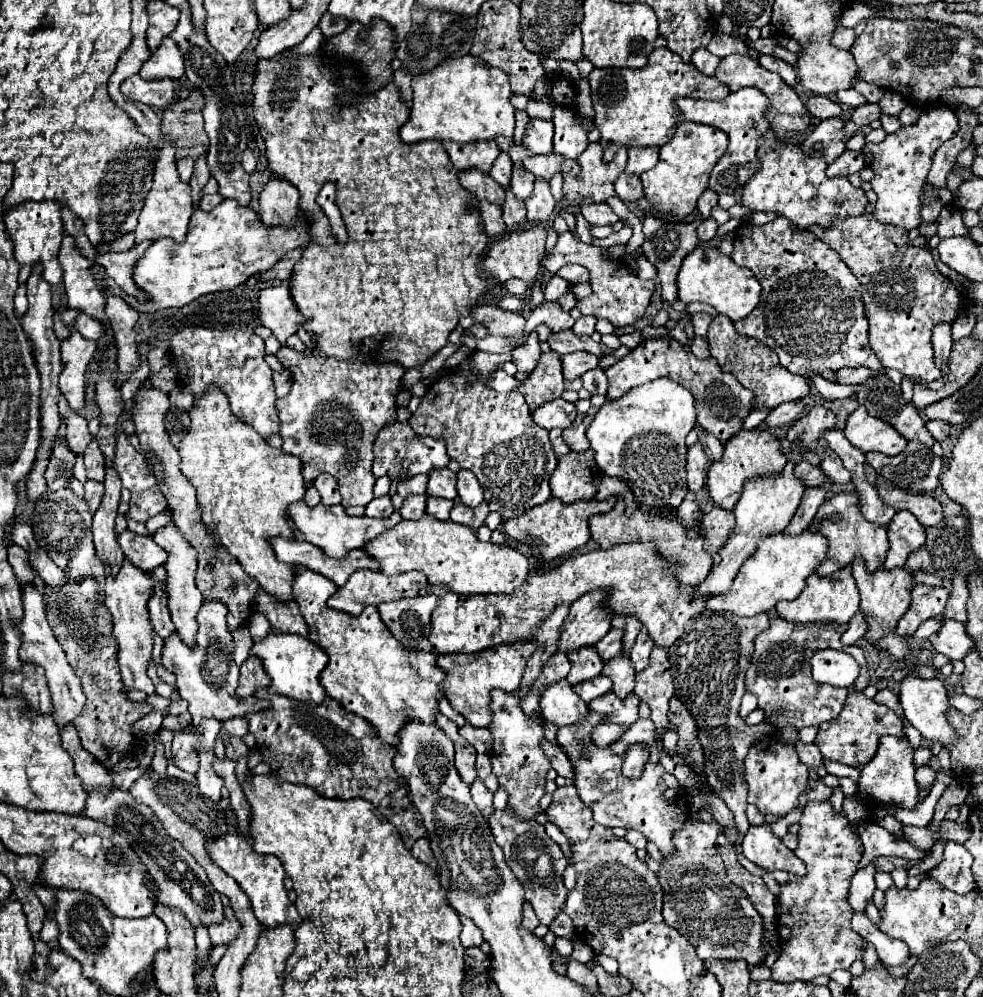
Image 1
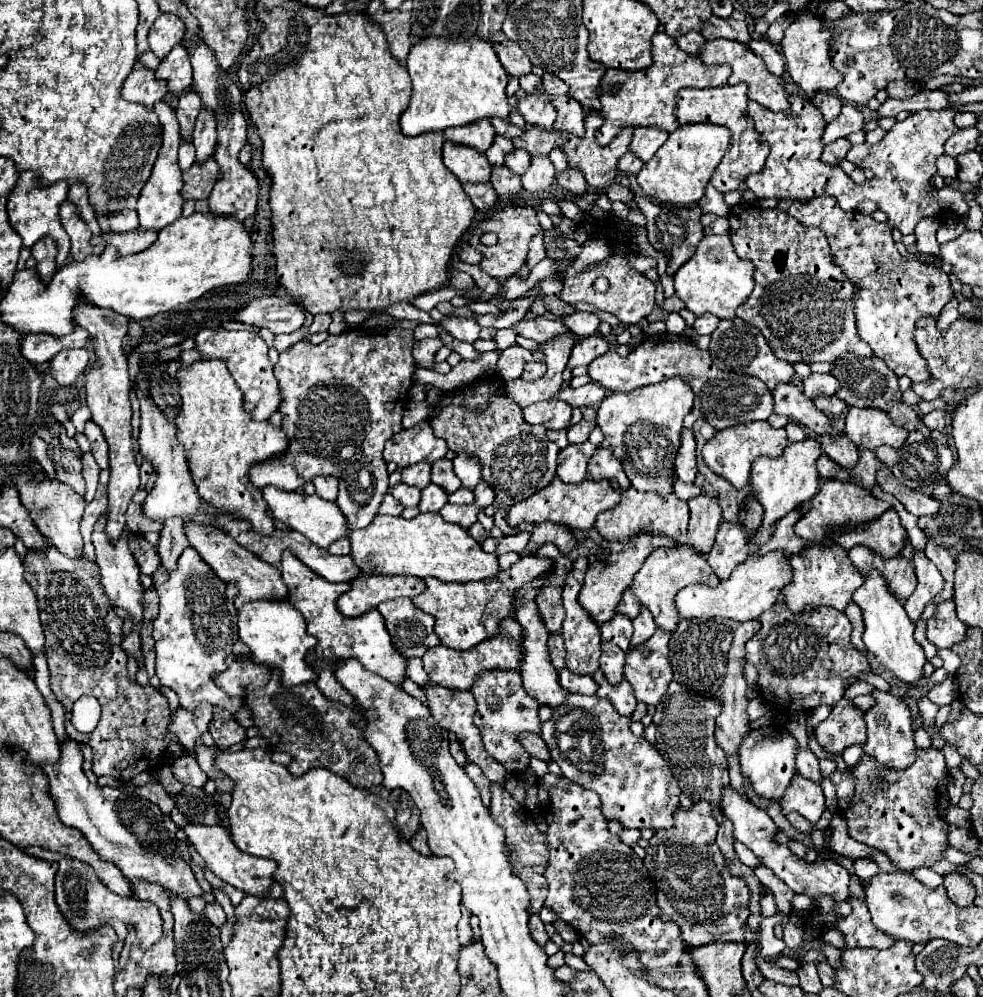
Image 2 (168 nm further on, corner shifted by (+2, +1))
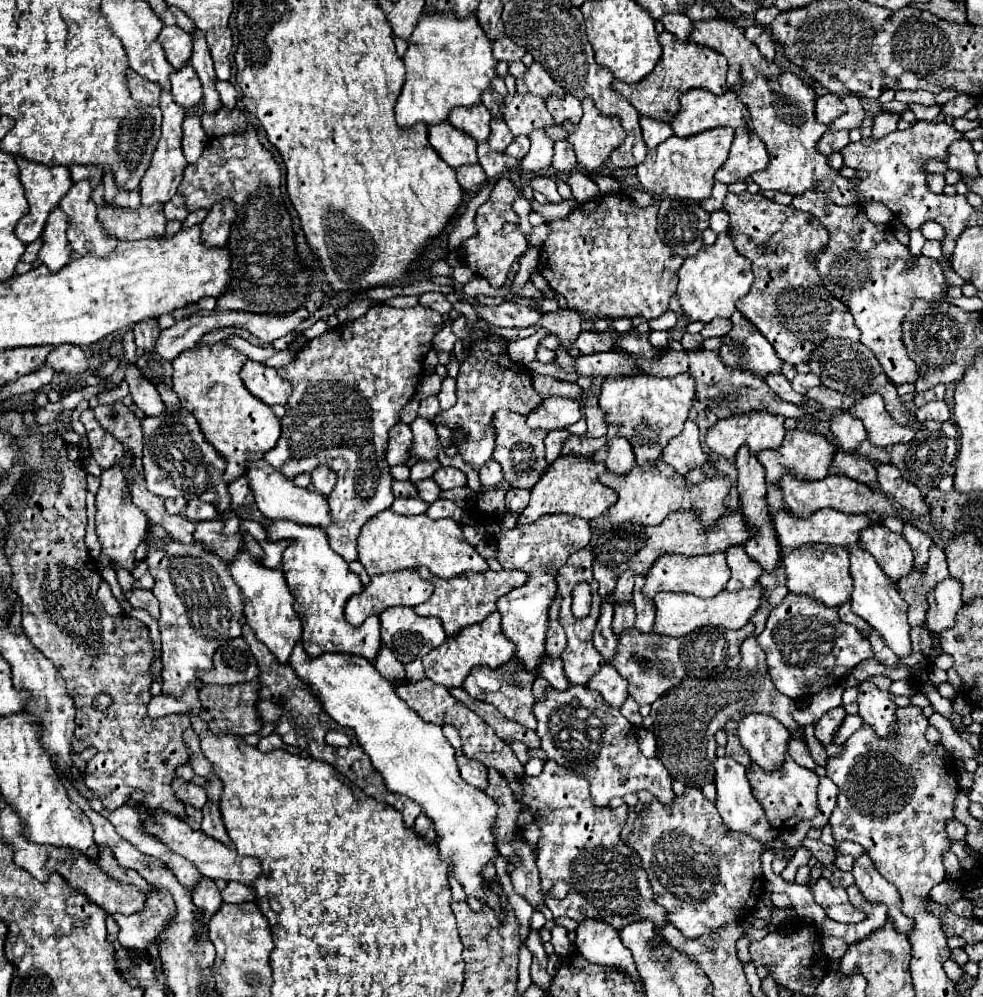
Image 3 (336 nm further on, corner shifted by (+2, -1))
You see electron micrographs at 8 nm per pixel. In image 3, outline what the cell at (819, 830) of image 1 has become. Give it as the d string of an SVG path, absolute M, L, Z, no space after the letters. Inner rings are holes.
M788 757L784 765L780 767L780 771L774 771L772 775L752 765L752 769L748 771L748 777L750 777L752 793L758 799L758 803L764 807L766 817L774 829L780 829L782 821L810 821L816 817L818 813L818 797L816 797L818 775L814 771L808 771L796 765L792 757Z

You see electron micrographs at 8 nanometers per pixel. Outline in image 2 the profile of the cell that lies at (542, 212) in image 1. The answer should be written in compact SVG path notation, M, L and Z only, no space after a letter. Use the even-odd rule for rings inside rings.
M532 157L530 167L522 175L522 187L528 195L544 195L550 191L556 169L548 157Z

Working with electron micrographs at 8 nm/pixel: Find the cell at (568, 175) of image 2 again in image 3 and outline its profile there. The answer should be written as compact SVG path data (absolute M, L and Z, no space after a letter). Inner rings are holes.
M556 141L554 143L554 157L552 157L552 167L558 173L572 173L578 163L576 157L572 155L572 145L568 141Z

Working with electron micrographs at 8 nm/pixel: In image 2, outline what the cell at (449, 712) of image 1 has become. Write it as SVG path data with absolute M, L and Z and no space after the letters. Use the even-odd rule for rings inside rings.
M414 657L414 659L408 659L408 667L406 667L406 675L418 683L418 685L424 685L428 683L428 675L422 671L422 659Z

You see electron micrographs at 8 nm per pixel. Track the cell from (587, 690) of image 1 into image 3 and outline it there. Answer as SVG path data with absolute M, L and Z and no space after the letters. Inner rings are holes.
M546 657L542 667L540 667L540 677L548 679L548 683L554 689L558 689L558 691L566 691L570 687L570 681L564 677L562 659L550 659L550 657Z

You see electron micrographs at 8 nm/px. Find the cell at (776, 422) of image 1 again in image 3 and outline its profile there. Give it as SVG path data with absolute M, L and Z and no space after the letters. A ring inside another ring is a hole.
M798 373L798 375L792 379L792 387L794 387L794 391L798 391L798 393L807 393L808 389L820 387L820 385L822 385L822 381L820 381L814 373L806 373L806 375Z

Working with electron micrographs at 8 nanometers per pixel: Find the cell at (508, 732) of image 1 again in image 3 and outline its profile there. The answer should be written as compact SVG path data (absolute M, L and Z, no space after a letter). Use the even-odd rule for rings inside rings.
M512 659L512 663L508 663L508 667L498 667L496 671L492 671L490 667L478 667L476 671L472 671L472 675L468 675L468 679L464 679L464 691L484 703L494 705L506 719L512 719L520 725L526 725L530 729L536 729L536 717L532 715L532 707L534 707L534 697L532 697L532 683L534 683L534 675L528 675L524 671L524 667L520 667L520 663L516 663L516 659Z

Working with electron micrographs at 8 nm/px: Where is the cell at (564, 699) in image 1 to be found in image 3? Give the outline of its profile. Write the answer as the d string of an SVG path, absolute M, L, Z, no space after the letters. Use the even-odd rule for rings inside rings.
M548 515L540 517L532 525L516 525L514 529L502 529L496 535L498 561L504 569L522 569L528 573L526 585L512 589L498 599L498 611L502 615L502 631L506 639L516 645L516 659L522 661L524 669L540 675L540 663L544 661L544 641L548 631L548 607L558 591L556 575L568 557L588 545L592 537L590 525L584 519L572 515Z

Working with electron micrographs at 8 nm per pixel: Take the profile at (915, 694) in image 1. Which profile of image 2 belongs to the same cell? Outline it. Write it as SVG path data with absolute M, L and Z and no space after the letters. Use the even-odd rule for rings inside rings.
M874 569L866 573L864 583L854 591L852 601L862 609L864 615L864 643L868 651L882 663L886 665L894 677L904 683L906 687L910 683L916 683L922 679L922 667L926 663L926 655L922 647L914 641L914 623L908 621L908 615L904 613L904 605L900 599L896 599L894 593L890 593L884 577Z

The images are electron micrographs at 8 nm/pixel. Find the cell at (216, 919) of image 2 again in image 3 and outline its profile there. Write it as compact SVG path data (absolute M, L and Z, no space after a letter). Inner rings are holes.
M206 877L200 879L200 883L198 883L192 899L194 899L194 905L198 909L208 911L210 915L216 915L218 909L220 909L220 905L222 905L222 897L220 897L218 887L214 885L212 879L206 879Z

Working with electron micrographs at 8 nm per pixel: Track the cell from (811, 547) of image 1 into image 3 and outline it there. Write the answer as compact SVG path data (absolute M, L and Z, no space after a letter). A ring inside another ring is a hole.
M760 583L752 585L750 589L740 589L740 591L726 591L724 589L710 599L702 599L702 597L692 595L692 593L658 593L654 599L654 607L656 607L654 631L660 635L684 637L684 635L692 633L694 629L700 629L706 625L740 629L758 611L762 597L764 597L764 587Z

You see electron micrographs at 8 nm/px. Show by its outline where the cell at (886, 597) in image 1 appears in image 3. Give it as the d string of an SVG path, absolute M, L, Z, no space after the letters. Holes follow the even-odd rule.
M876 523L876 527L870 527L864 531L864 535L860 535L858 545L876 557L882 571L890 579L900 581L902 577L910 575L914 555L902 535L892 533L884 525Z

